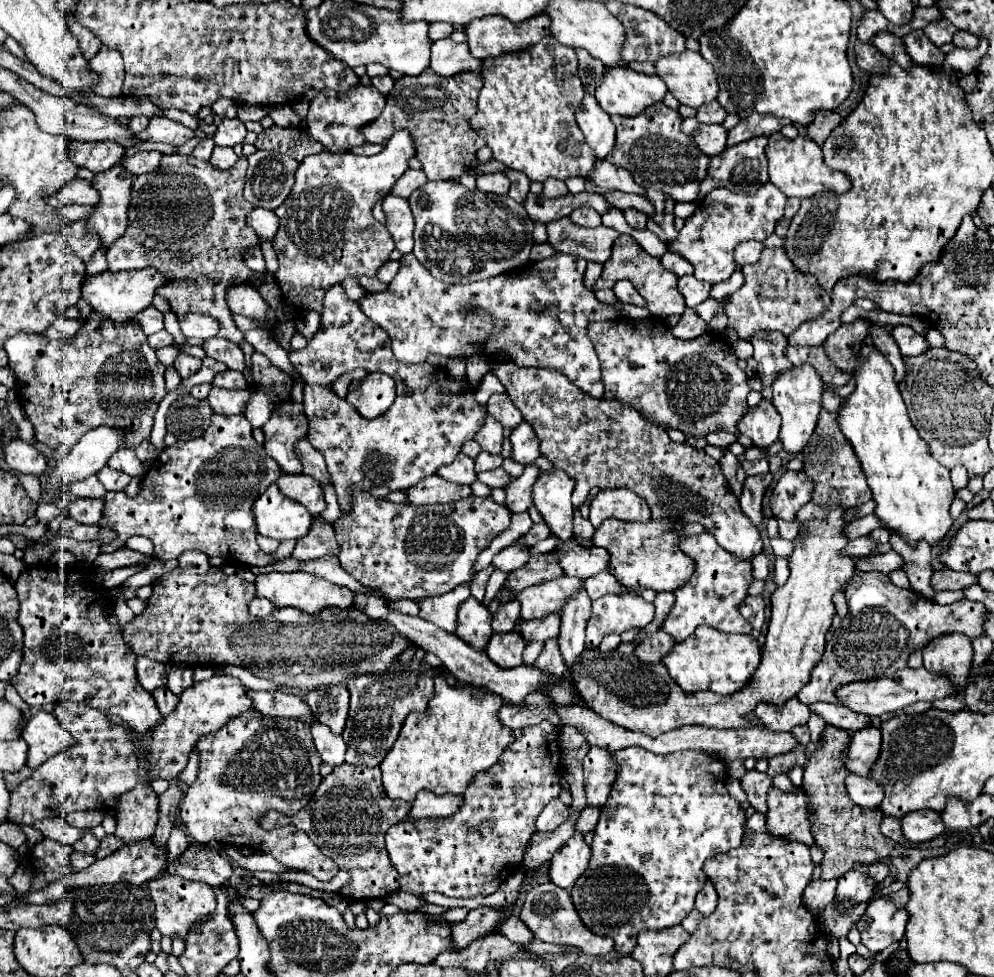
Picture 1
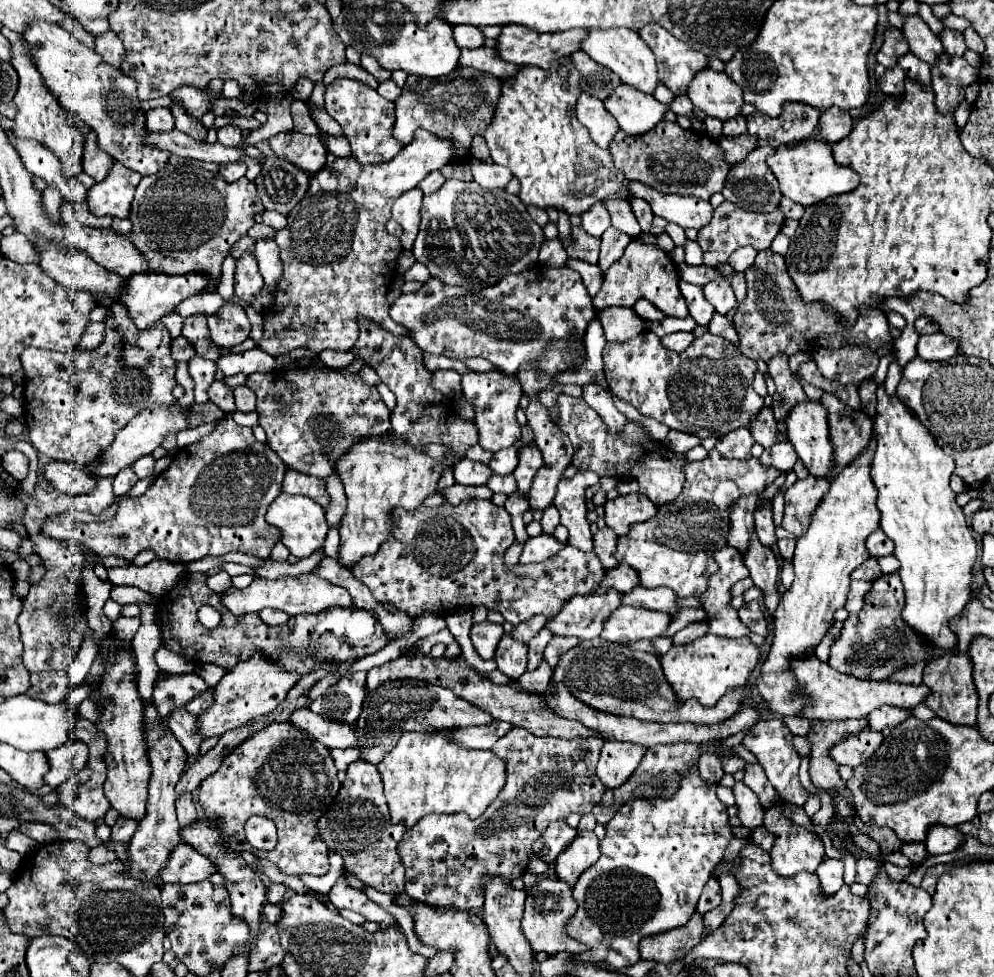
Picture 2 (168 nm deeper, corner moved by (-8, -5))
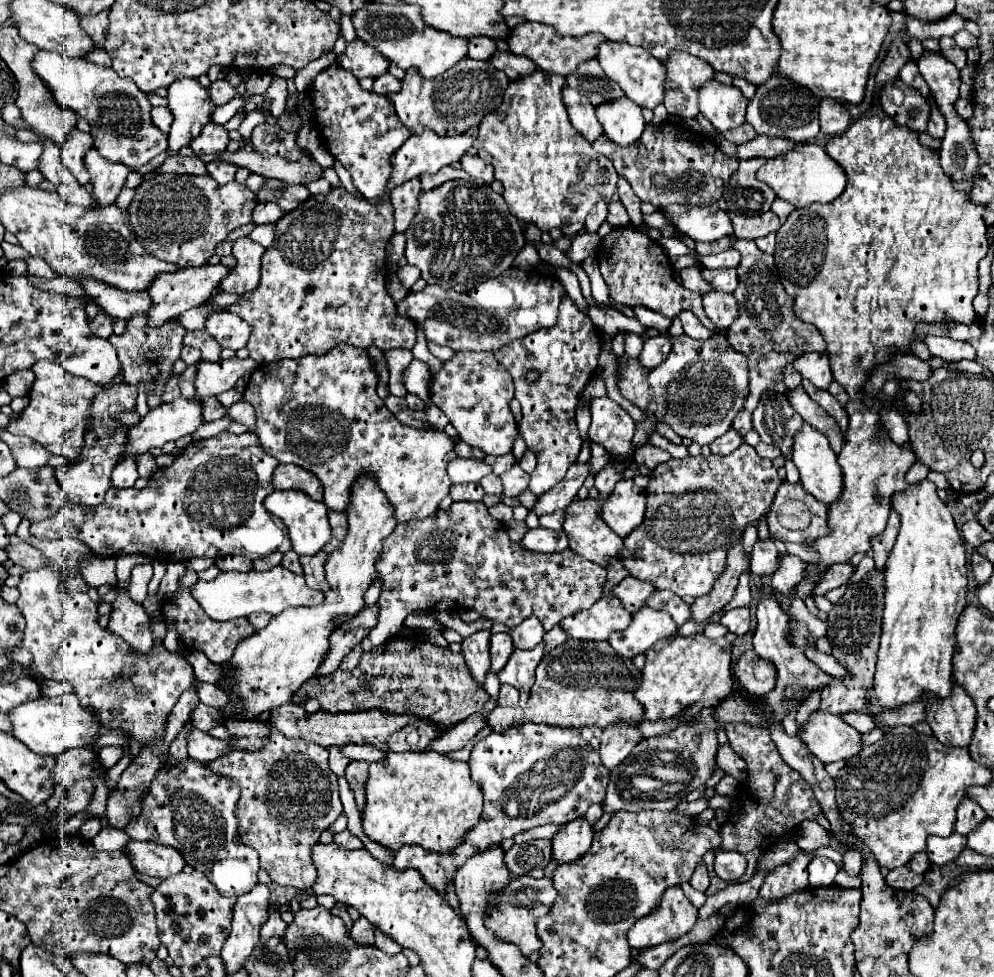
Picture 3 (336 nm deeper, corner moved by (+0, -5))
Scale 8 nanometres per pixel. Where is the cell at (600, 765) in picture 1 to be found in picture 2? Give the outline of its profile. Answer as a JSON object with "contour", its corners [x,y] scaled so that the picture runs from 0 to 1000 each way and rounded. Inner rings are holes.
{"contour":[[[610,758],[602,779],[602,795],[614,808],[626,803],[642,785],[644,777],[648,775],[650,767],[640,760],[624,760],[624,758]]]}

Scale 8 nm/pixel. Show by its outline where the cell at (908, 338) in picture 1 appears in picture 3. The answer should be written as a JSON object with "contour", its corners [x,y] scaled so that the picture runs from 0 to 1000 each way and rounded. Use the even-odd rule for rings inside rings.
{"contour":[[[932,343],[930,345],[932,355],[936,357],[936,361],[940,365],[946,365],[950,369],[966,369],[966,367],[980,367],[982,359],[976,351],[972,349],[960,349],[956,345],[940,345],[940,343]]]}

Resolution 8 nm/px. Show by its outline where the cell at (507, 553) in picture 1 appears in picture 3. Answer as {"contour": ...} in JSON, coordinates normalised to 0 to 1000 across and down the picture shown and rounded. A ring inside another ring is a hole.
{"contour":[[[533,541],[527,552],[523,554],[525,562],[535,564],[535,566],[559,566],[559,564],[567,564],[571,562],[571,552],[567,550],[565,544],[551,544],[551,541]]]}

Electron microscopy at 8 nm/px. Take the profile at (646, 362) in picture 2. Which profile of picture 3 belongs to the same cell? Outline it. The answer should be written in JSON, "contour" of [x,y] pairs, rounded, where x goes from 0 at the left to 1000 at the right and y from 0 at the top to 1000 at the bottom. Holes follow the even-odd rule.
{"contour":[[[718,341],[710,349],[700,349],[692,343],[684,343],[676,345],[676,359],[672,367],[660,378],[650,378],[644,374],[644,367],[628,363],[624,374],[622,398],[628,408],[648,421],[658,423],[662,431],[676,437],[684,447],[692,447],[702,455],[714,455],[720,447],[728,445],[736,437],[740,423],[748,419],[748,410],[753,406],[753,369],[746,361],[738,359],[732,353],[730,343],[726,341]]]}

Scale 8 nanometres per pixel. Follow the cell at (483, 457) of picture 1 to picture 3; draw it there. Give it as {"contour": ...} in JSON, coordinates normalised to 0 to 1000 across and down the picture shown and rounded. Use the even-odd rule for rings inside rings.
{"contour":[[[509,464],[509,466],[501,466],[501,468],[499,466],[489,466],[487,472],[495,478],[495,482],[499,486],[505,486],[519,474],[519,468],[517,468],[517,464]]]}

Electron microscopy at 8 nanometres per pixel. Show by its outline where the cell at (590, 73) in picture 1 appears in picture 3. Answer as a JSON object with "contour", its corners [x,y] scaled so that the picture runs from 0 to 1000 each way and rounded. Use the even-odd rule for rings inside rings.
{"contour":[[[600,60],[588,62],[575,77],[569,79],[571,89],[584,93],[584,97],[592,99],[598,110],[602,110],[608,103],[616,103],[628,97],[628,93],[608,77],[606,69]]]}

